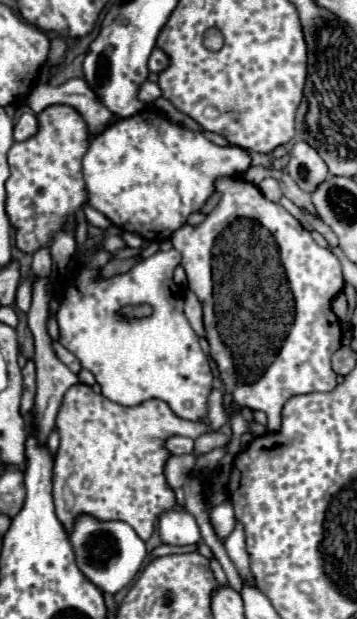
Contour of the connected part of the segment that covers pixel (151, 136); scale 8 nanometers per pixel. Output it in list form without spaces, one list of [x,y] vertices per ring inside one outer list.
[[[148,106],[136,116],[110,124],[90,142],[90,148],[82,158],[90,206],[102,212],[120,230],[134,232],[144,240],[158,244],[168,240],[180,226],[186,224],[186,218],[192,212],[198,212],[206,204],[206,200],[216,192],[214,184],[218,178],[244,174],[248,166],[250,156],[246,150],[236,146],[216,146],[202,132],[188,130],[176,122],[170,122],[156,106]]]

